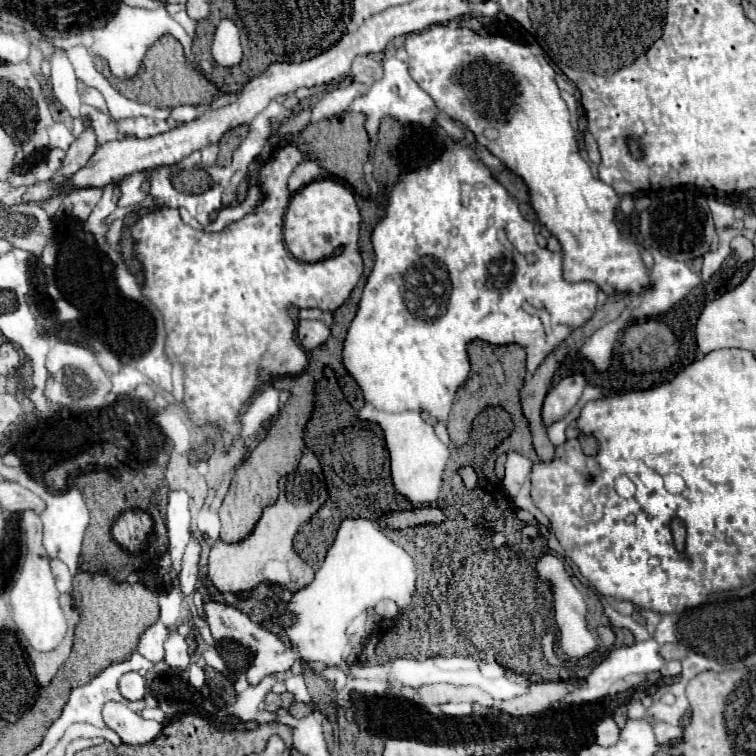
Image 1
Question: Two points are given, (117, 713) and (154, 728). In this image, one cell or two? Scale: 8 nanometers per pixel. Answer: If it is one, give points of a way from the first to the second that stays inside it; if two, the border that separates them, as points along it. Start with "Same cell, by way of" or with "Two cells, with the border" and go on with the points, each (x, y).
Same cell, by way of (136, 726)

